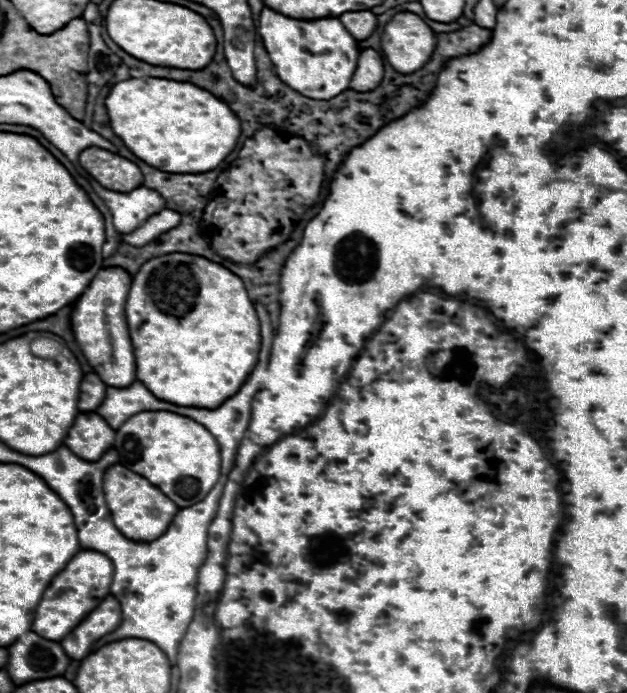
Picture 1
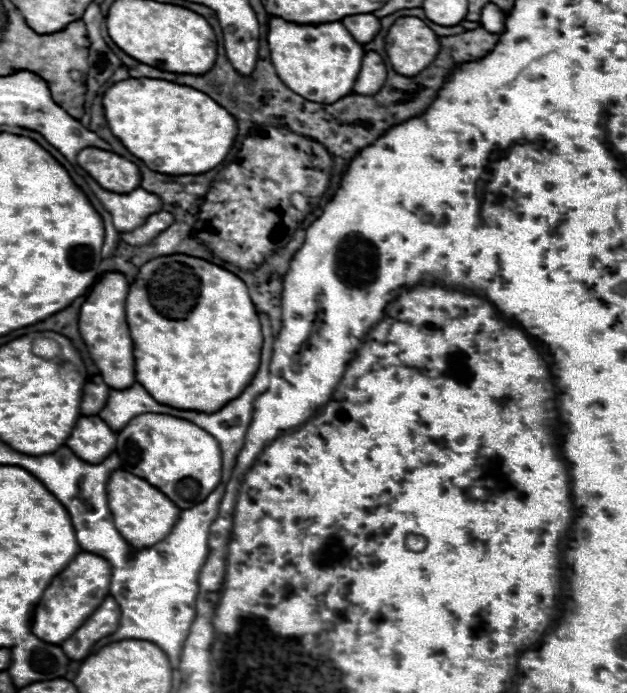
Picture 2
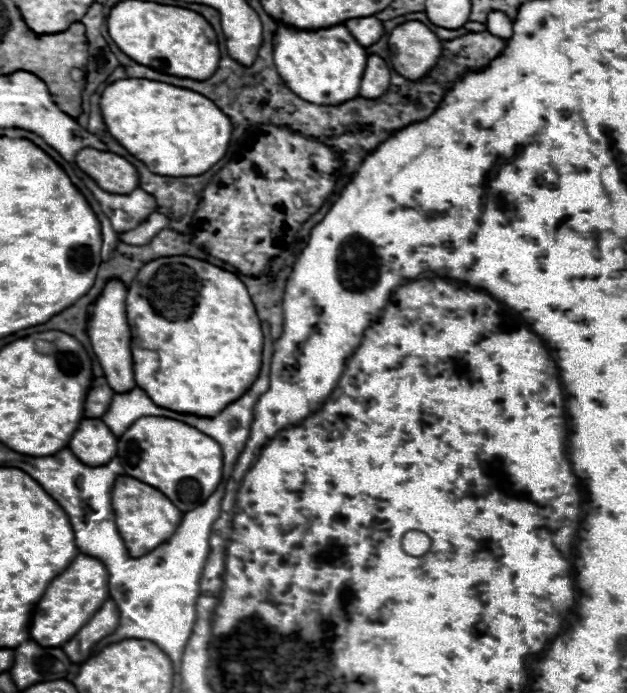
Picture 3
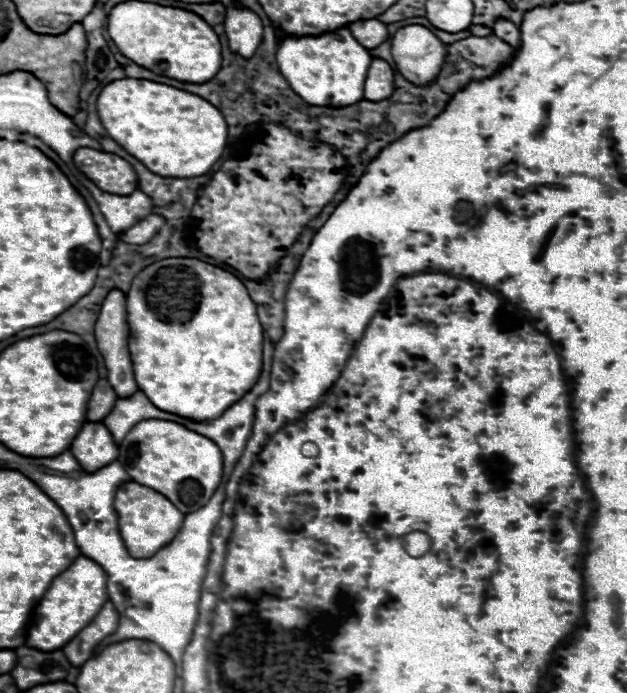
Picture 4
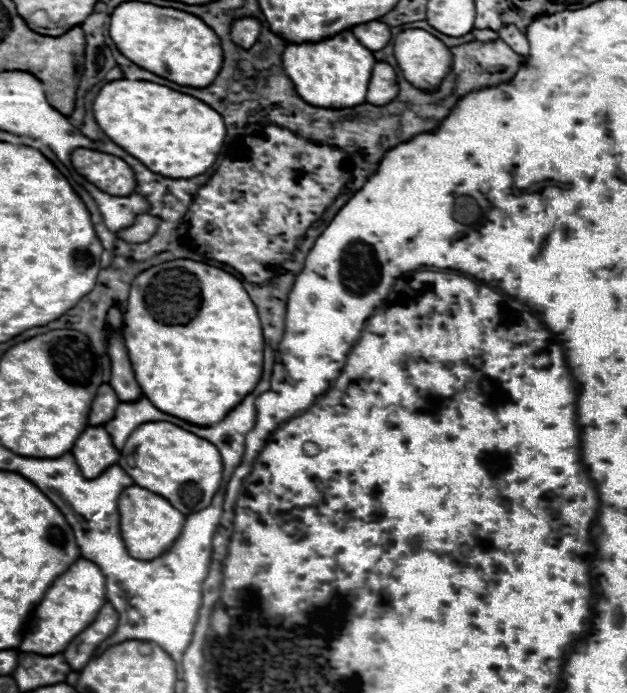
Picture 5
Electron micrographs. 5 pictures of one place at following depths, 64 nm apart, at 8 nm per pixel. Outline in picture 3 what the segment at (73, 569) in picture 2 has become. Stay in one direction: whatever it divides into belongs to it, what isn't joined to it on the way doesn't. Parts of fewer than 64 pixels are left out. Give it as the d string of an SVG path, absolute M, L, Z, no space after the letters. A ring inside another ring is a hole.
M78 554L72 566L52 580L52 586L44 592L40 606L32 612L32 640L40 646L62 646L68 642L108 600L108 570L100 560L88 554Z

